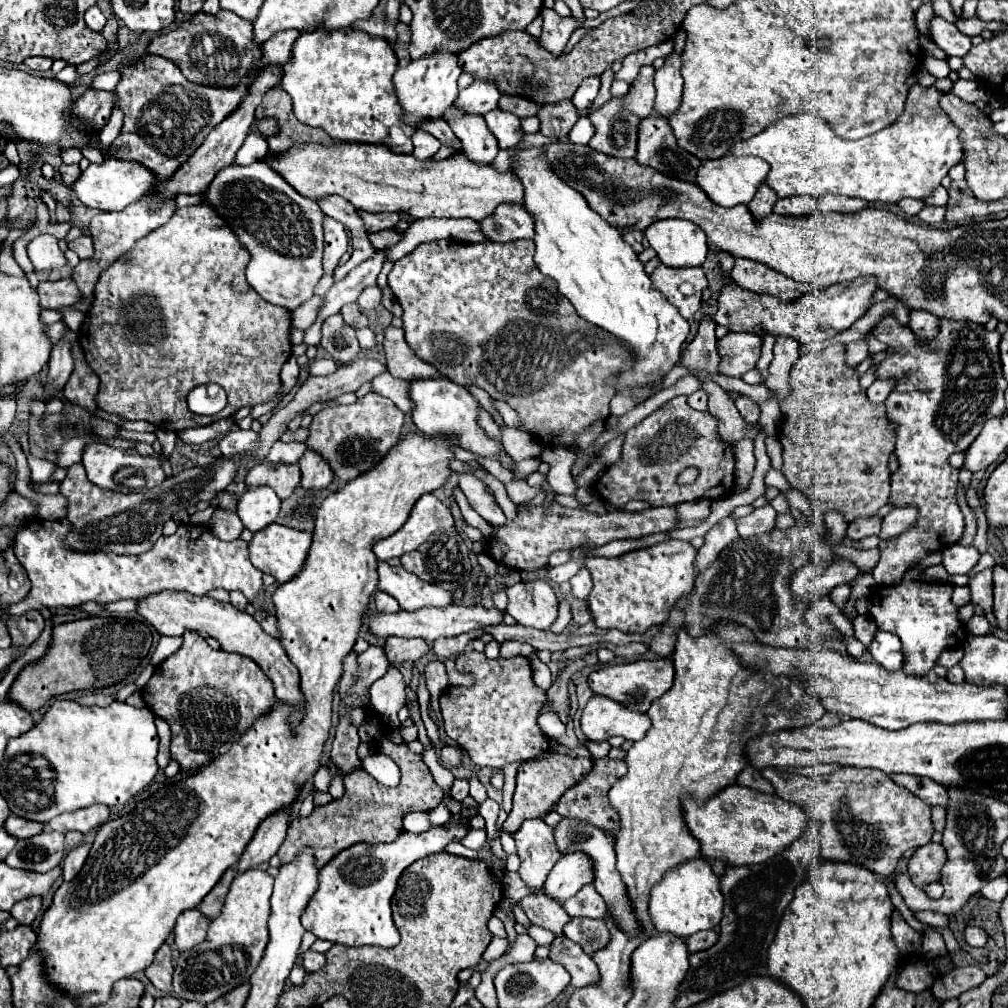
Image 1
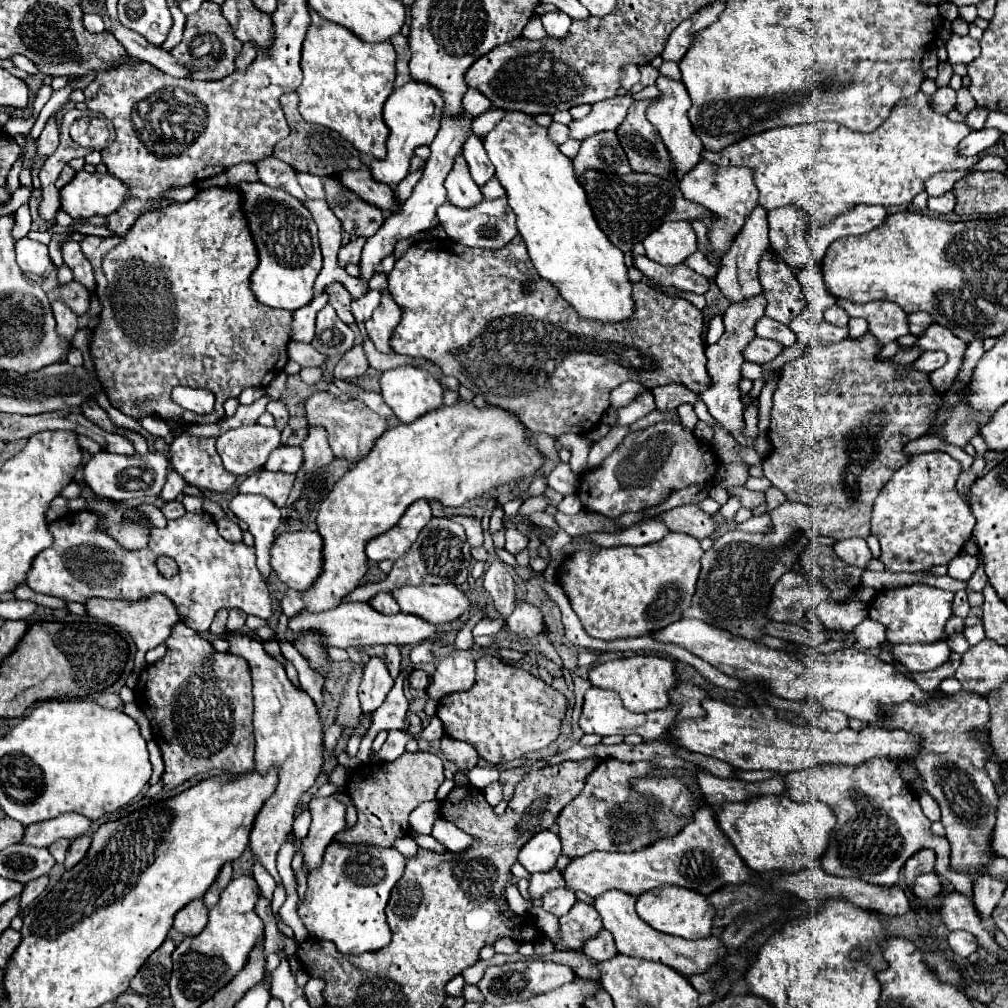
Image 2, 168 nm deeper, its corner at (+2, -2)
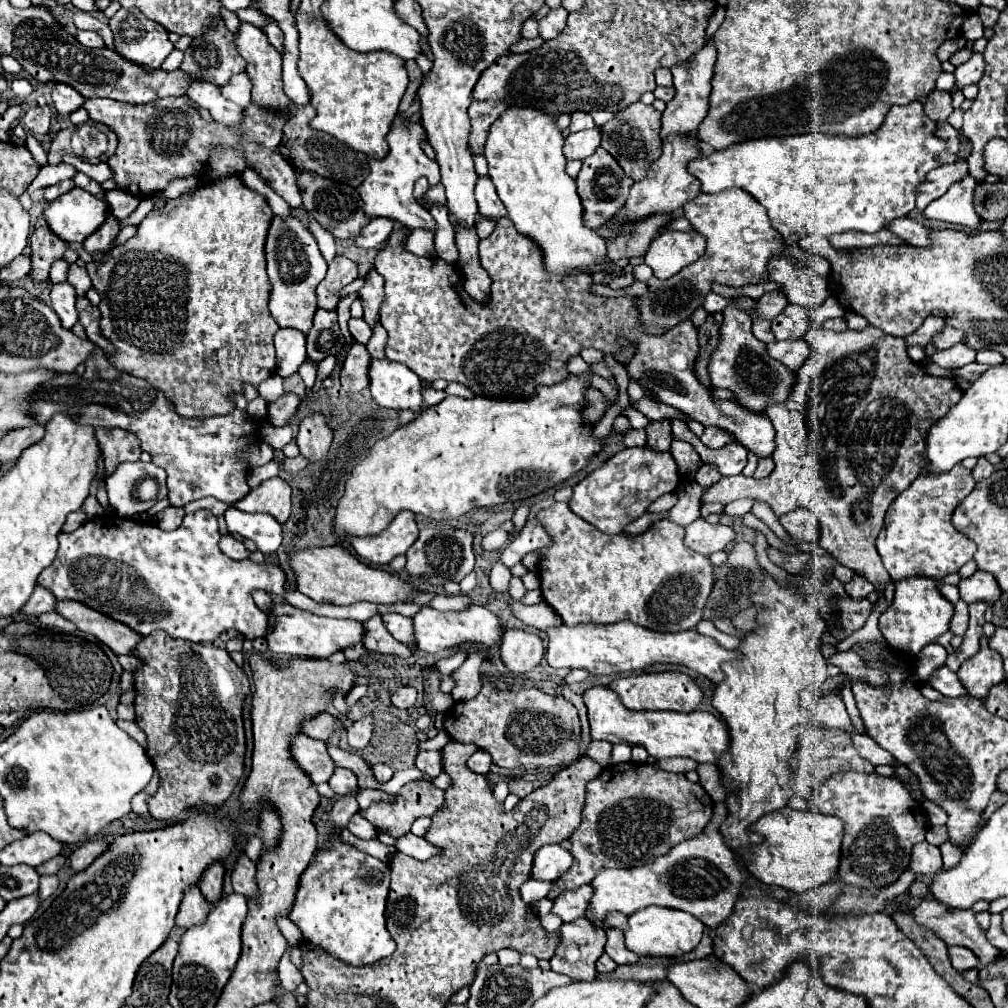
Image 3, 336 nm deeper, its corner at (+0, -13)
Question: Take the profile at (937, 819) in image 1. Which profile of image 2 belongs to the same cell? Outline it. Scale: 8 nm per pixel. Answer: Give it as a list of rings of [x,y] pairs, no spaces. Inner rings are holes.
[[[925,792],[919,796],[919,802],[921,802],[921,808],[923,808],[923,814],[931,820],[931,822],[937,822],[941,820],[941,810],[939,810],[939,804]]]

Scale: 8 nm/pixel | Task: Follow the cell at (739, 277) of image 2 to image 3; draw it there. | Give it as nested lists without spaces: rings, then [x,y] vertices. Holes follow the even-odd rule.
[[[729,305],[723,311],[719,343],[715,353],[711,355],[707,369],[713,389],[729,389],[733,393],[733,401],[753,413],[765,413],[769,405],[783,403],[795,383],[795,373],[783,363],[777,363],[773,357],[769,357],[767,345],[763,345],[751,333],[751,317],[735,305]]]

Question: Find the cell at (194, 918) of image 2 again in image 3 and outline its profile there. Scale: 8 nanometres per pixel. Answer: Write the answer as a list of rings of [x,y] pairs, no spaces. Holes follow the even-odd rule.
[[[191,887],[187,893],[185,893],[185,899],[181,901],[181,907],[179,907],[179,913],[175,917],[175,923],[183,929],[189,929],[193,925],[199,925],[207,919],[211,911],[211,903],[207,899],[203,899],[199,887]]]

